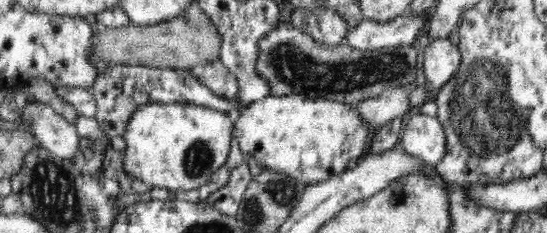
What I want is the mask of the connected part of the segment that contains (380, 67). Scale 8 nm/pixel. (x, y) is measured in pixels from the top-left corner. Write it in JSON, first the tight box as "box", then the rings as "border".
{"box":[256,22,417,104],"border":[[[282,22],[260,40],[256,71],[270,83],[273,96],[300,95],[310,99],[334,99],[352,104],[373,99],[388,88],[415,86],[417,50],[411,46],[362,52],[342,44],[328,46]]]}

